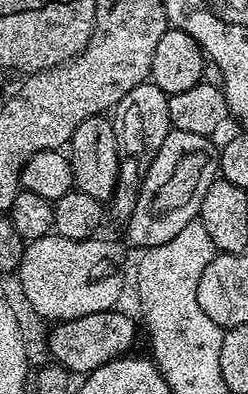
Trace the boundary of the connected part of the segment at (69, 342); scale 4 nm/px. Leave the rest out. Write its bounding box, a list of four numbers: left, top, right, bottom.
[47,308,135,375]

